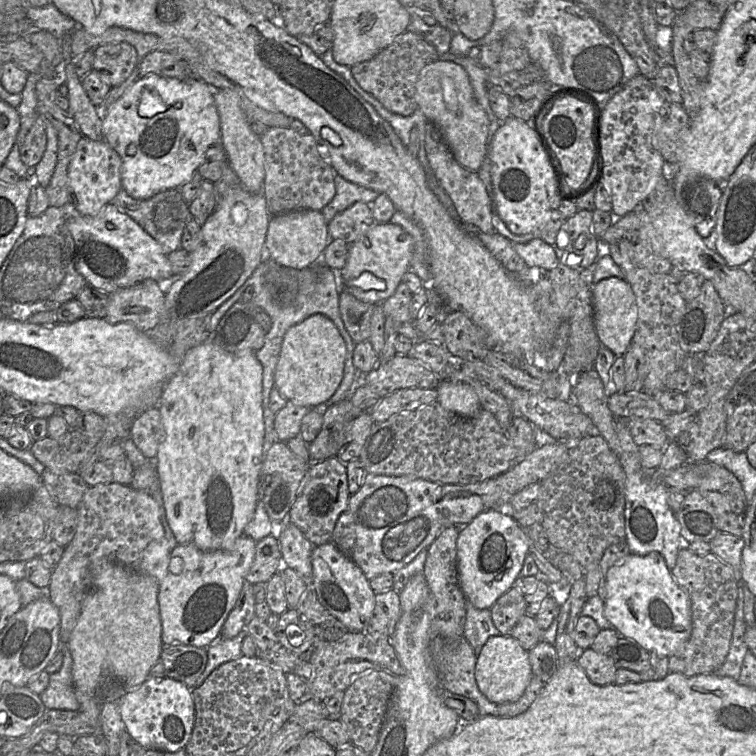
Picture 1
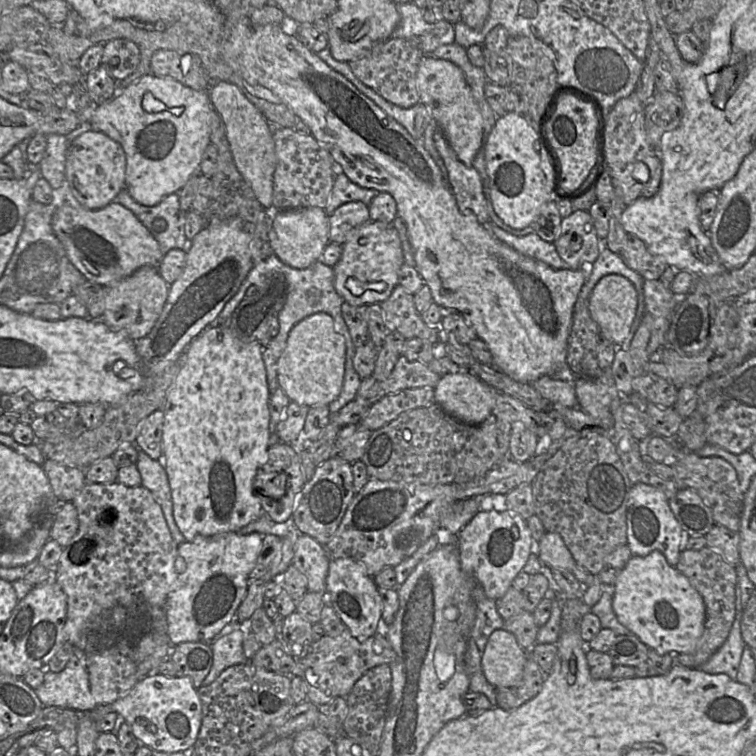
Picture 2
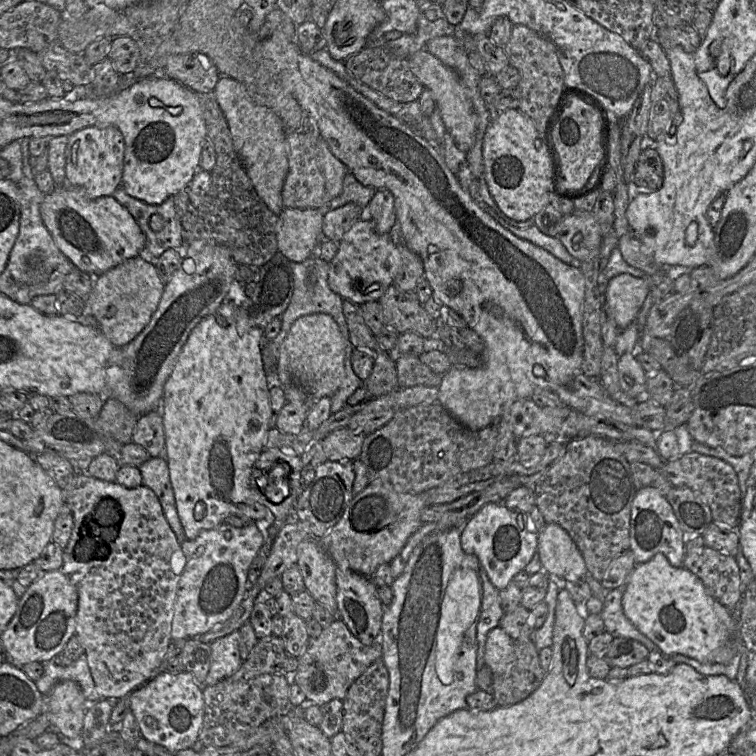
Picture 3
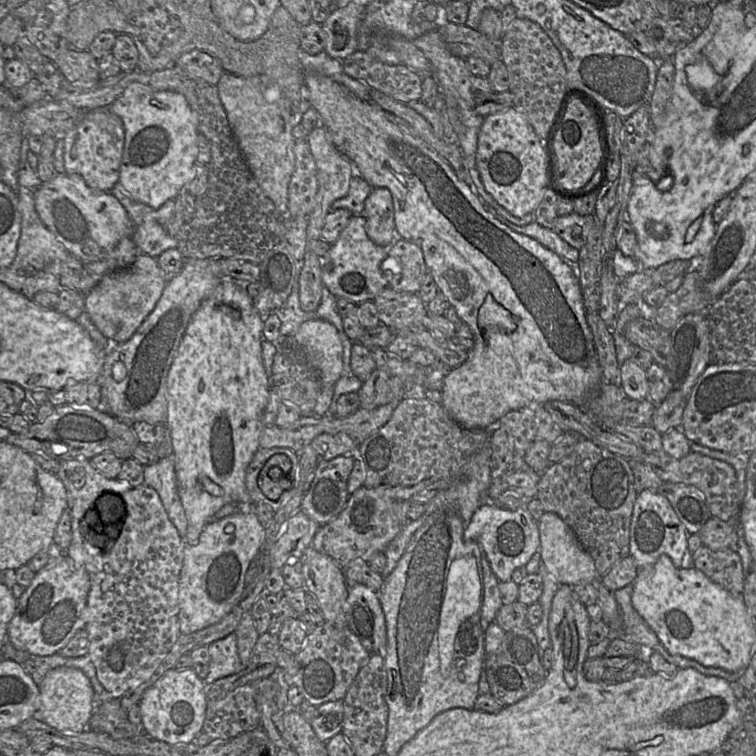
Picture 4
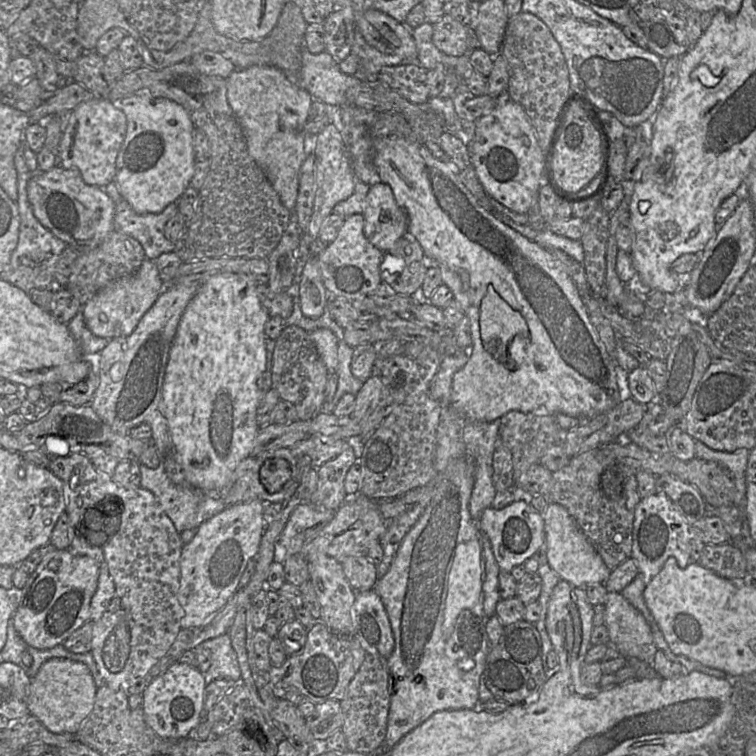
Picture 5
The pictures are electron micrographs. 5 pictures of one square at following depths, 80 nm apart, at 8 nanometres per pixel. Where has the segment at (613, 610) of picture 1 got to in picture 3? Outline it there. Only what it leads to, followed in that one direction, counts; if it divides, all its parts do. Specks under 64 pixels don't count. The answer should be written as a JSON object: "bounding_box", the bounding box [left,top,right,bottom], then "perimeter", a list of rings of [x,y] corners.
{"bounding_box":[622,553,737,663],"perimeter":[[[663,553],[651,560],[636,564],[624,586],[622,607],[625,616],[645,636],[652,640],[664,655],[682,654],[702,663],[728,663],[735,655],[734,634],[737,621],[732,614],[706,590],[701,580],[683,567],[674,567]]]}

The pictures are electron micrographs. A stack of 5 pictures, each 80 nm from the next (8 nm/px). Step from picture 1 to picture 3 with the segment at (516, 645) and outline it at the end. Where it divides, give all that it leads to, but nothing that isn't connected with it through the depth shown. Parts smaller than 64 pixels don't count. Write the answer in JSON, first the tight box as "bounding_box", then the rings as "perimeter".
{"bounding_box":[485,626,513,675],"perimeter":[[[500,626],[491,629],[485,642],[485,665],[493,675],[501,674],[513,659],[513,639]]]}

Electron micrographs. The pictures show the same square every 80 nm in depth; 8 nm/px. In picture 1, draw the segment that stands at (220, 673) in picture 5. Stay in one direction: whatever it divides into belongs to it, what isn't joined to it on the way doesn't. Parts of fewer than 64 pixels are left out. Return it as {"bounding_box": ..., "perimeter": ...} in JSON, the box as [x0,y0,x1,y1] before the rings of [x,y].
{"bounding_box":[193,628,248,689],"perimeter":[[[246,628],[246,630],[243,630],[234,638],[218,638],[208,646],[206,648],[208,660],[205,670],[197,679],[193,689],[200,687],[209,675],[220,665],[240,658],[243,655],[241,651],[242,642],[247,635],[248,632]]]}

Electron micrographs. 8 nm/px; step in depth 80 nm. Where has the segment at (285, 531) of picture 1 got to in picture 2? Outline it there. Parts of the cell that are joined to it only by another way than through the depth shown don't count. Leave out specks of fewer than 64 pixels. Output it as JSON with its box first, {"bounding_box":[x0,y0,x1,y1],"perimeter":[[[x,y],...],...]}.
{"bounding_box":[292,534,331,595],"perimeter":[[[299,534],[293,545],[293,552],[292,565],[305,576],[307,590],[324,595],[331,559],[326,548],[312,537]]]}

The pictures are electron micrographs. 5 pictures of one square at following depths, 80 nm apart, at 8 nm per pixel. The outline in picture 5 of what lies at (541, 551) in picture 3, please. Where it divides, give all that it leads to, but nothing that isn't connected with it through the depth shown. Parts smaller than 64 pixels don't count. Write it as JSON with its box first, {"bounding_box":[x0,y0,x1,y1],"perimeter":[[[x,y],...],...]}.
{"bounding_box":[542,502,612,587],"perimeter":[[[548,502],[542,517],[544,519],[544,542],[547,560],[549,566],[558,574],[559,578],[575,587],[582,587],[590,583],[604,584],[612,570],[605,565],[601,556],[579,529],[566,508],[560,504]]]}

